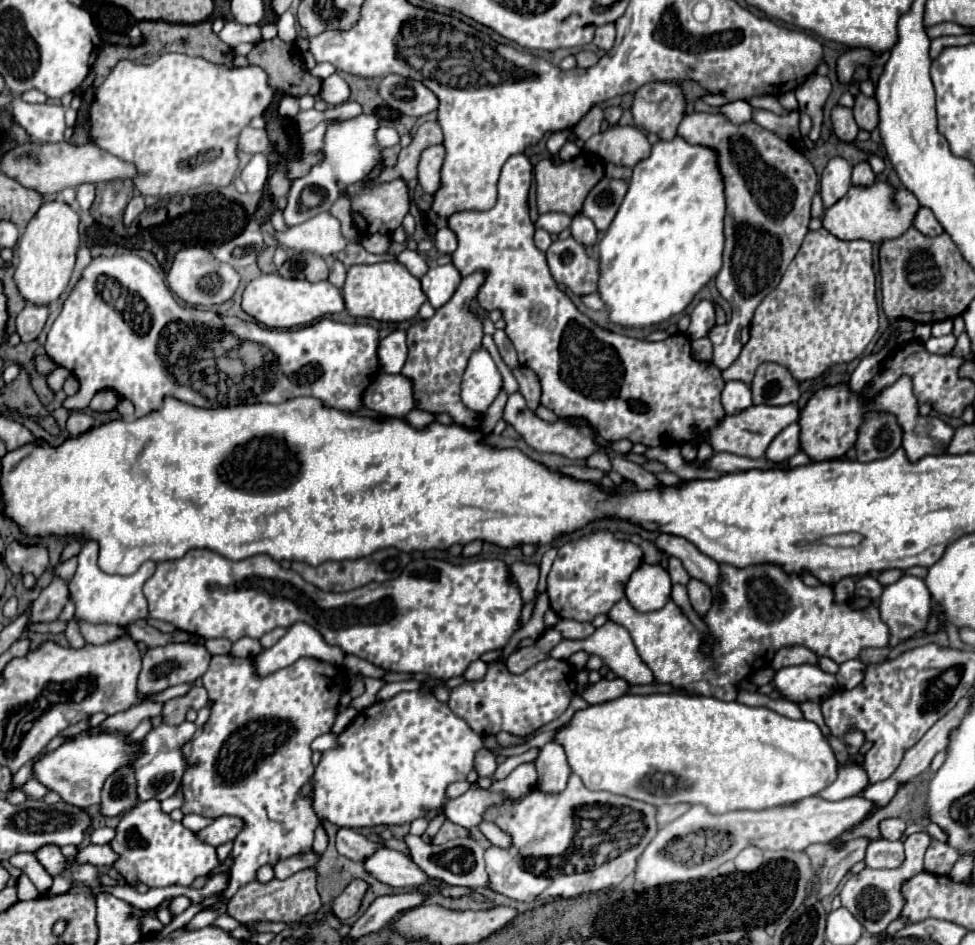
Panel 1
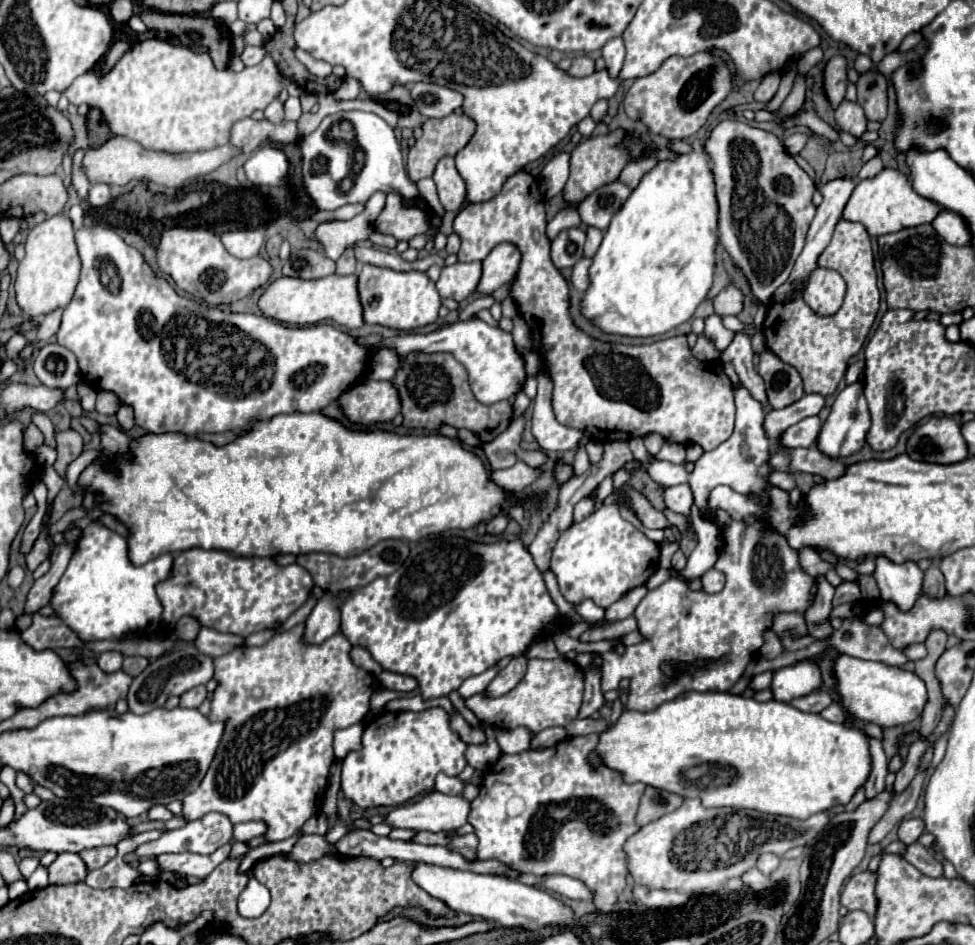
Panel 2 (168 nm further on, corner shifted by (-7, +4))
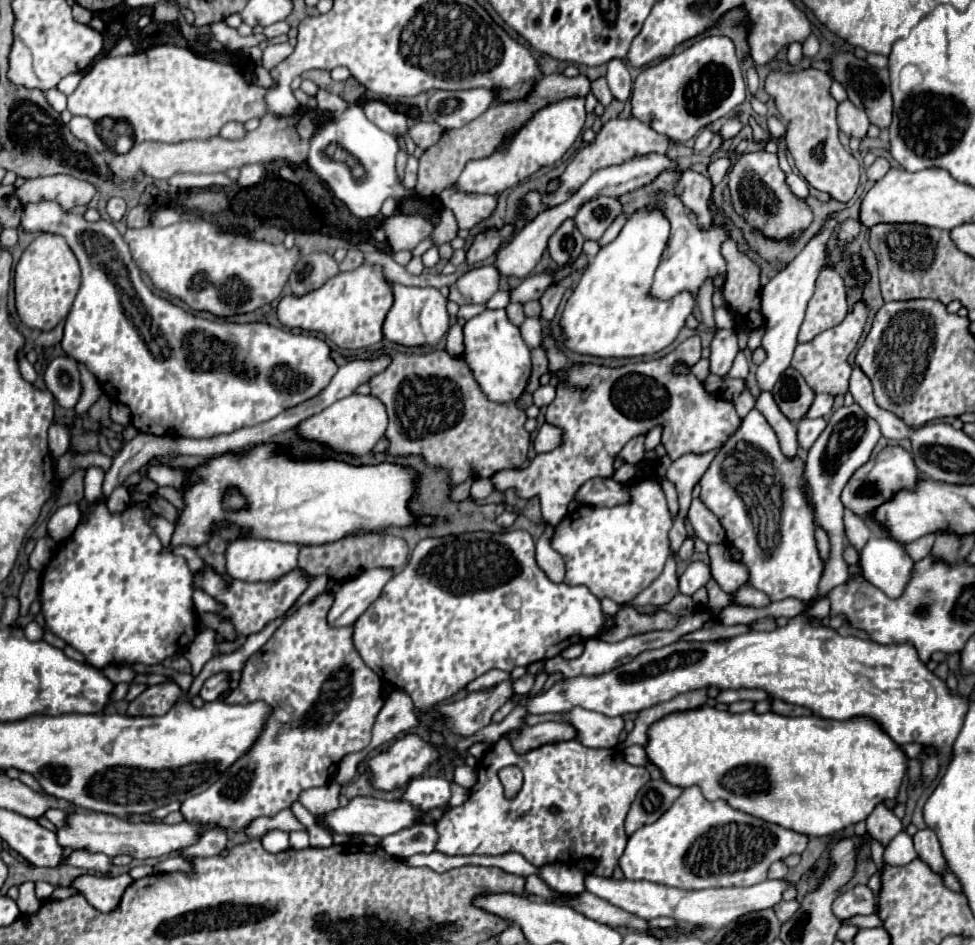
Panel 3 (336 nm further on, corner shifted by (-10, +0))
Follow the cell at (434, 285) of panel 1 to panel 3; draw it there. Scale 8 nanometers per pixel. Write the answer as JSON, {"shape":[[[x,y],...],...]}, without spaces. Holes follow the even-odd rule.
{"shape":[[[495,266],[475,268],[463,274],[453,286],[449,300],[461,304],[487,304],[489,298],[499,290],[499,270]]]}

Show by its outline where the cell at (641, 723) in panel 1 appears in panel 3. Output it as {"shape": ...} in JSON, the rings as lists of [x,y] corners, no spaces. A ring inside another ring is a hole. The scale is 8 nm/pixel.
{"shape":[[[697,708],[697,710],[685,710],[685,712],[673,712],[667,718],[655,722],[649,728],[649,744],[645,746],[647,756],[653,764],[657,764],[663,770],[663,778],[673,784],[673,786],[699,786],[703,790],[703,796],[707,800],[727,800],[735,810],[747,812],[755,818],[761,818],[765,822],[771,824],[779,824],[787,830],[805,834],[809,838],[823,838],[823,836],[831,836],[835,832],[845,830],[851,824],[857,824],[861,820],[865,820],[873,808],[881,802],[889,802],[895,800],[903,782],[903,776],[907,772],[907,756],[903,752],[903,748],[899,744],[895,744],[891,740],[891,736],[887,736],[887,732],[881,728],[879,722],[875,722],[873,718],[867,716],[855,716],[849,720],[825,720],[819,716],[801,716],[801,718],[787,718],[787,716],[779,716],[773,712],[765,712],[765,714],[755,714],[753,710],[743,712],[743,714],[729,714],[727,710],[715,710],[715,708]]]}

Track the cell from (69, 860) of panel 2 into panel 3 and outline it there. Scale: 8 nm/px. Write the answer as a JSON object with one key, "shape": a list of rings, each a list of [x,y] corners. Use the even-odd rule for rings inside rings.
{"shape":[[[129,874],[115,876],[115,878],[97,878],[97,876],[79,876],[73,882],[73,888],[77,888],[91,906],[95,906],[99,912],[113,912],[119,906],[119,900],[125,892],[125,888],[133,882]]]}

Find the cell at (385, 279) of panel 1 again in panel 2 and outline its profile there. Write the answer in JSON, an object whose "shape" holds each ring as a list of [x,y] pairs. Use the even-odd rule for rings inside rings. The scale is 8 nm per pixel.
{"shape":[[[364,264],[358,274],[358,294],[368,324],[380,324],[396,330],[414,330],[436,322],[442,304],[434,282],[424,272],[396,272],[392,268],[378,268]]]}

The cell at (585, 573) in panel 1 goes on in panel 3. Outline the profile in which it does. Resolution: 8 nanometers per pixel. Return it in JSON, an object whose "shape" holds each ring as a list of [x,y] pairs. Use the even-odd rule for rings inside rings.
{"shape":[[[659,460],[647,462],[649,472],[627,484],[627,488],[633,488],[631,502],[611,508],[579,506],[557,524],[551,544],[565,560],[565,584],[581,584],[597,598],[611,598],[617,604],[627,604],[659,578],[671,554],[669,530],[673,526],[673,516],[657,480],[657,464]]]}

